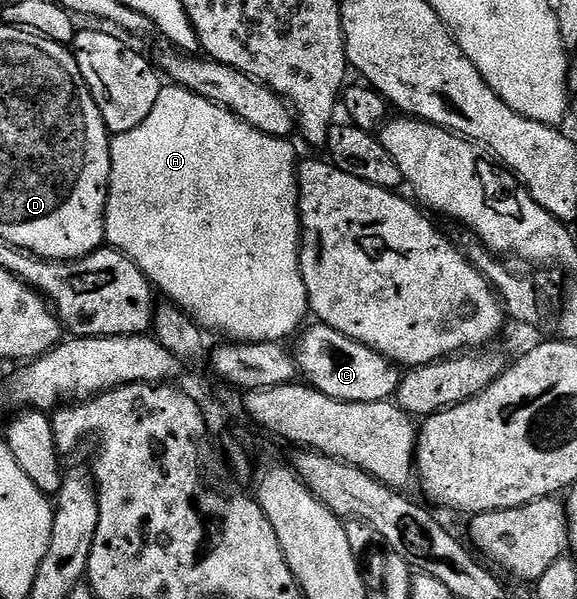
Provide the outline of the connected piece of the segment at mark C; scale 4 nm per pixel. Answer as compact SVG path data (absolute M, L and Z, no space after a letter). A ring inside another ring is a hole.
M315 322L312 325L307 333L304 331L298 337L299 345L293 348L298 375L306 383L329 398L345 402L381 402L394 397L401 375L396 365L375 349L350 340L327 324Z

